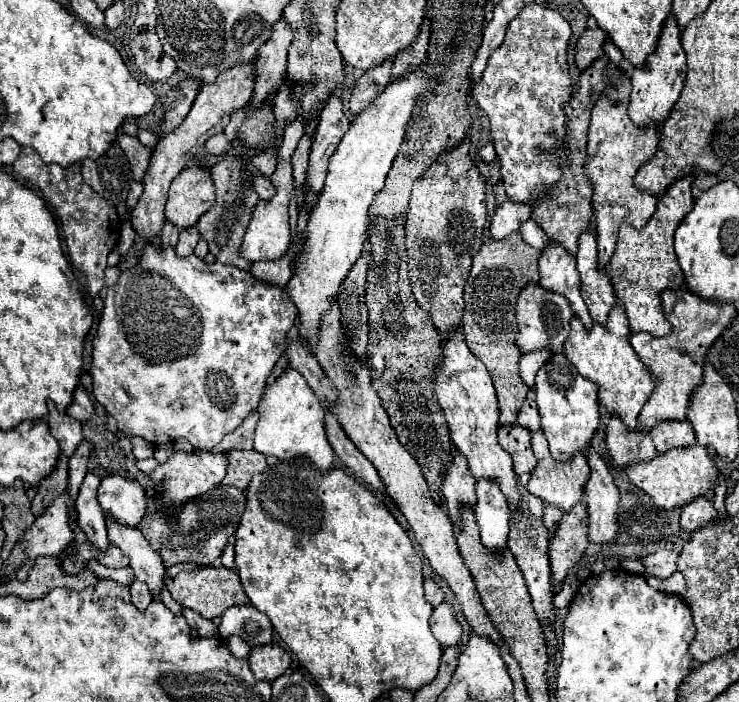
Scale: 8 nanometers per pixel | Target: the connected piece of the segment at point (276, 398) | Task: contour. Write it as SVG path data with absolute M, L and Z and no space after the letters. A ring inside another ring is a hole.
M289 365L273 383L265 385L261 403L255 411L259 413L259 421L255 429L255 451L263 455L273 455L281 461L307 459L307 463L319 469L333 467L335 453L325 433L323 405L313 395L303 375L297 373L297 369Z

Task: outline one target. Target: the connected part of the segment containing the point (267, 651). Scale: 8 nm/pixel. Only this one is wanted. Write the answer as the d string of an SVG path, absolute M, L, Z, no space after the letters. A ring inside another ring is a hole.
M267 643L267 645L259 645L259 647L251 649L249 665L251 665L251 671L257 679L273 681L279 675L289 671L291 657L281 645Z

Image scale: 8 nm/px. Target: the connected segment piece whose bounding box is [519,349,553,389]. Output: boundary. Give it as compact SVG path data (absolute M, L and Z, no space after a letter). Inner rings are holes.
M539 349L539 351L533 351L533 353L527 353L521 357L519 361L519 371L521 371L521 379L533 389L533 383L535 383L535 375L537 371L545 365L545 361L551 359L551 351L549 349Z

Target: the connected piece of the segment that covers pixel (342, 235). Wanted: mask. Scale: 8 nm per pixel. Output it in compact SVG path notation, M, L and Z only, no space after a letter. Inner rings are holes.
M425 65L413 69L407 77L399 77L389 83L369 109L355 115L349 131L343 135L329 161L323 193L309 215L307 241L297 255L295 275L287 283L289 297L299 309L301 335L307 339L309 349L317 343L315 329L327 309L327 303L337 295L341 281L347 277L349 269L363 251L363 241L369 227L369 205L385 185L385 177L399 153L413 109L417 107L419 97L433 91L435 85L437 79L425 71Z

